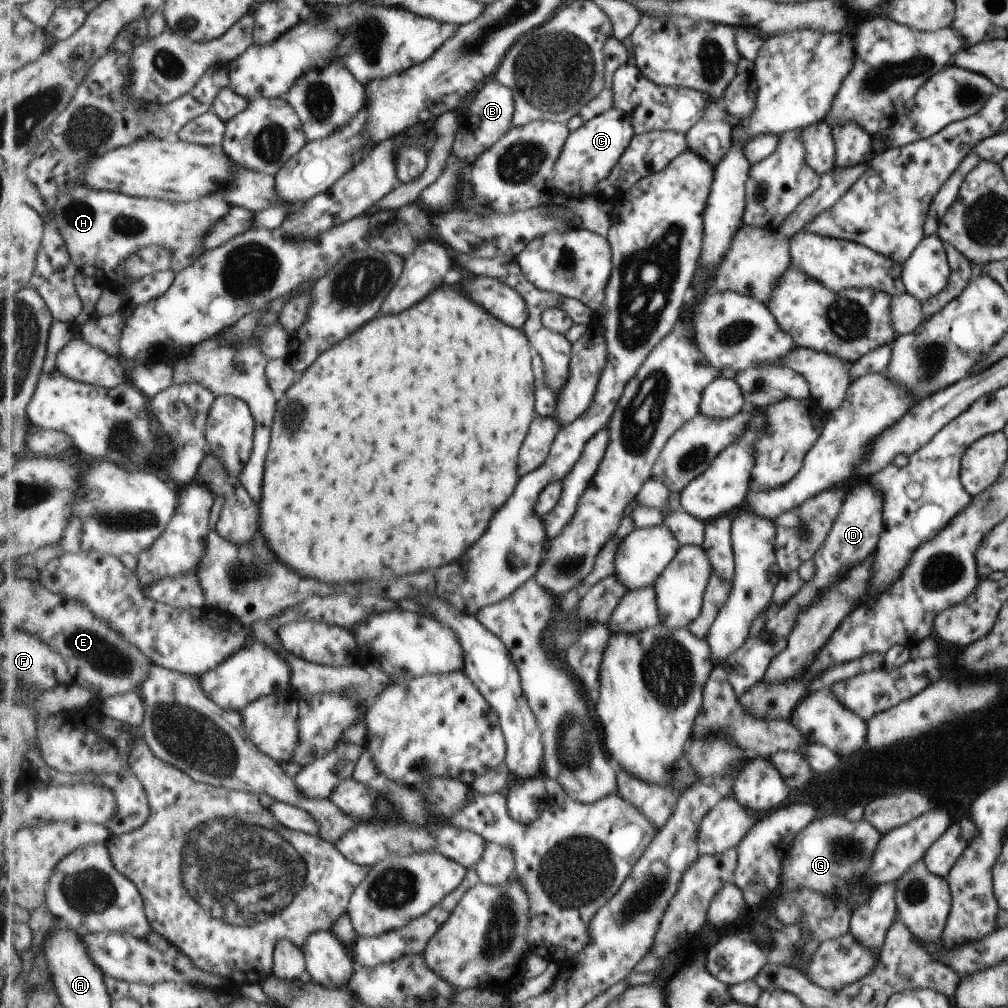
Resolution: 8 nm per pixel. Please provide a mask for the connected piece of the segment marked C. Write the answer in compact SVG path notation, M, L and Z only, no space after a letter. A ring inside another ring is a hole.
M617 108L596 116L583 127L571 132L555 168L557 190L571 196L595 194L598 184L612 174L635 136L634 116Z

